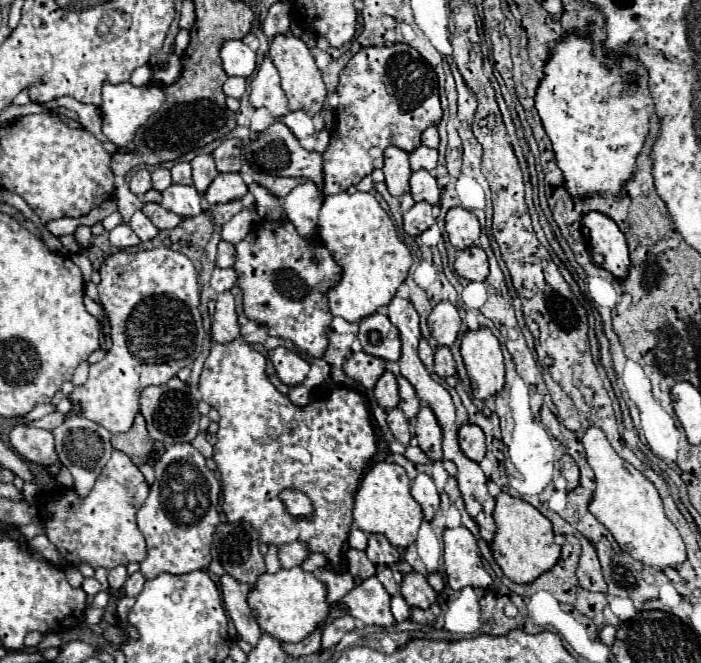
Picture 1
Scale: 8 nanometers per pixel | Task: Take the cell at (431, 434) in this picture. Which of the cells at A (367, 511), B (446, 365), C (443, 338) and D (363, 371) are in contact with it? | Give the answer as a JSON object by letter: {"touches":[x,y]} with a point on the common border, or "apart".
{"A":"apart","B":"apart","C":"apart","D":"apart"}

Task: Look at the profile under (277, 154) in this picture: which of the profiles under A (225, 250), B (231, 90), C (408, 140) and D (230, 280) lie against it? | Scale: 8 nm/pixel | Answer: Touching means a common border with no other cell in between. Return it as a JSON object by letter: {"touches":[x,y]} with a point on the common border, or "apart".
{"A":"apart","B":"apart","C":{"touches":[322,172]},"D":"apart"}

